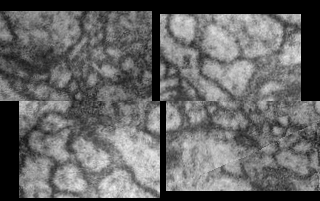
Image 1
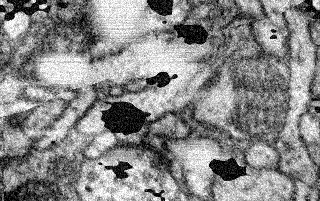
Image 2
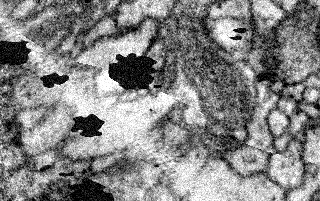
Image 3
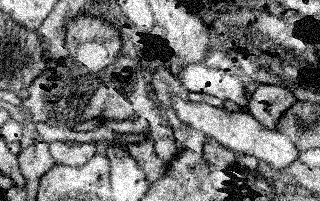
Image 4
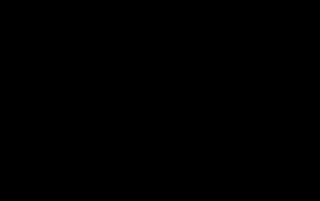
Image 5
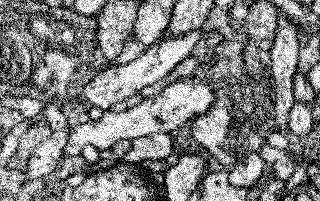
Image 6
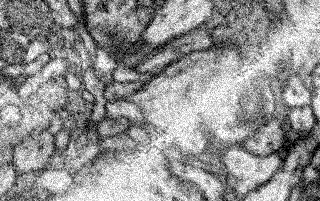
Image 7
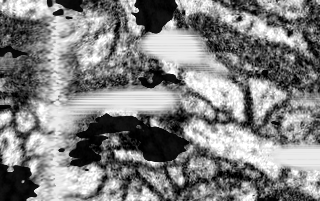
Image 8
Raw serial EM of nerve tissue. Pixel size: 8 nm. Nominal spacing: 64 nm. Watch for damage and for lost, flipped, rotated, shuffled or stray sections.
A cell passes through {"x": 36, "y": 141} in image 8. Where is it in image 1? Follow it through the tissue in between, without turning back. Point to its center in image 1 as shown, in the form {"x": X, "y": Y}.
{"x": 182, "y": 25}

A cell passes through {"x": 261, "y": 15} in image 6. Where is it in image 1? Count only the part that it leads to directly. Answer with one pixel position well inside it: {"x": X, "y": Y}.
{"x": 94, "y": 158}

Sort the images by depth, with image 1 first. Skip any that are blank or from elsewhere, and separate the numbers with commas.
1, 7, 6, 2, 3, 4, 8

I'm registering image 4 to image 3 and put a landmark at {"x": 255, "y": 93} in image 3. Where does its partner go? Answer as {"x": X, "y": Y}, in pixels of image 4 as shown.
{"x": 30, "y": 101}

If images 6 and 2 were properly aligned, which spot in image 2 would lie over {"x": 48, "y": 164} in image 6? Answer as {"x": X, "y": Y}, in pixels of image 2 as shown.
{"x": 63, "y": 135}

